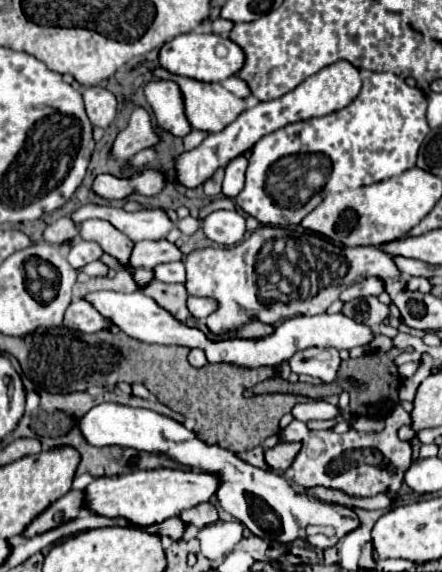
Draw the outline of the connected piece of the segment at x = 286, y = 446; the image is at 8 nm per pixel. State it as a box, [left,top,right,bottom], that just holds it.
[265,443,301,471]

